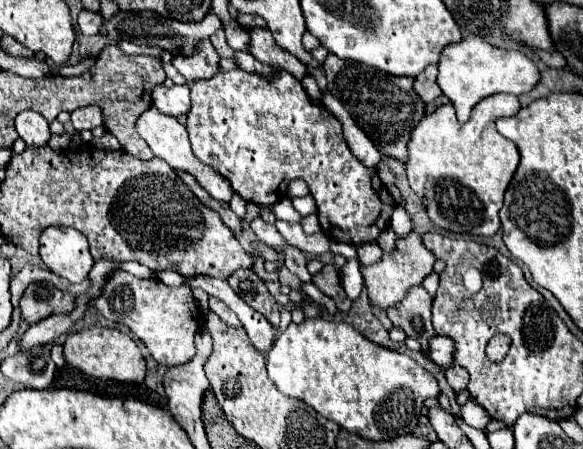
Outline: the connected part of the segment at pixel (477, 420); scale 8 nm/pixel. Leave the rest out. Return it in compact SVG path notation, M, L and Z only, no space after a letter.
M473 399L461 407L461 415L466 424L479 430L484 430L491 421L484 407Z

